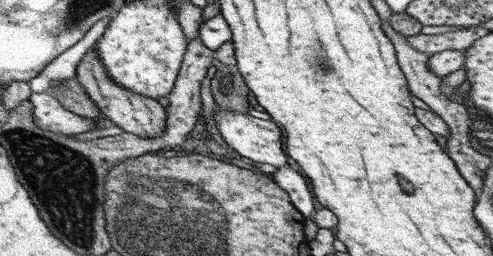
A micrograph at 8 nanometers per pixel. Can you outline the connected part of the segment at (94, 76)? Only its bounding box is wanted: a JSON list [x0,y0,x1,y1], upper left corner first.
[75,50,166,137]

